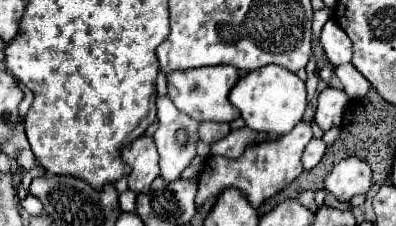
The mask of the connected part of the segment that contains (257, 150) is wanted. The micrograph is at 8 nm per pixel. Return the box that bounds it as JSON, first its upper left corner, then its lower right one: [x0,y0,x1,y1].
[196,121,312,209]

